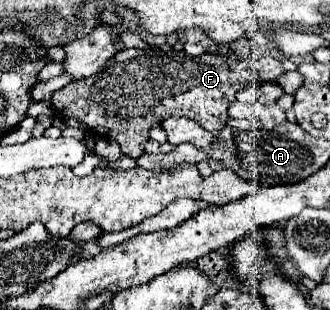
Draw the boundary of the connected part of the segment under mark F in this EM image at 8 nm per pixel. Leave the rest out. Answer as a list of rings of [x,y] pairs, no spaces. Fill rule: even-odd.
[[[122,49],[100,73],[68,83],[56,91],[50,101],[58,115],[76,119],[96,135],[116,141],[124,155],[138,159],[150,139],[148,131],[152,125],[168,117],[190,117],[206,131],[224,129],[230,119],[228,105],[234,101],[234,95],[244,89],[244,85],[252,79],[272,81],[282,73],[282,63],[272,57],[250,61],[216,53],[190,57],[184,51],[174,49]]]

